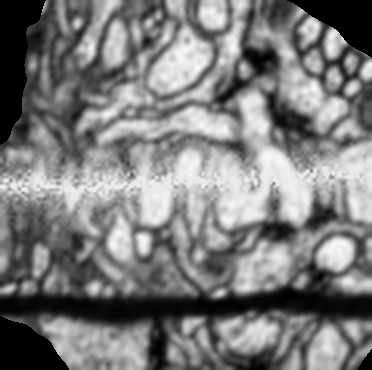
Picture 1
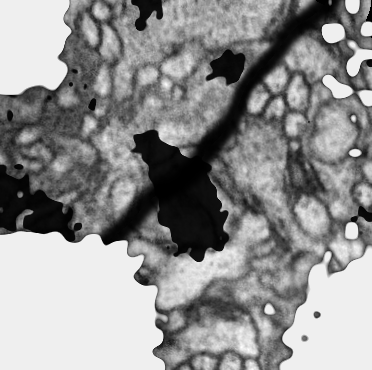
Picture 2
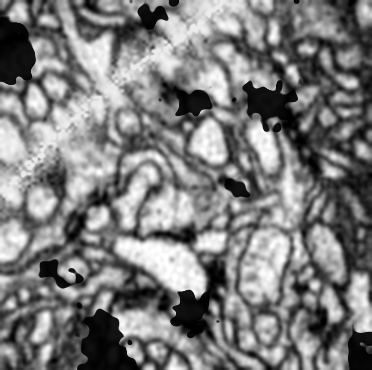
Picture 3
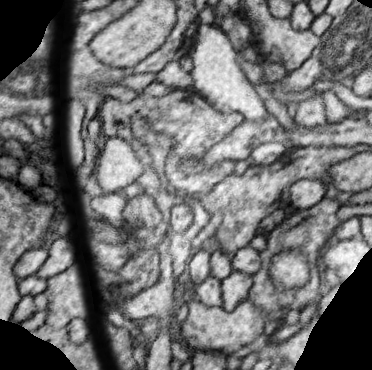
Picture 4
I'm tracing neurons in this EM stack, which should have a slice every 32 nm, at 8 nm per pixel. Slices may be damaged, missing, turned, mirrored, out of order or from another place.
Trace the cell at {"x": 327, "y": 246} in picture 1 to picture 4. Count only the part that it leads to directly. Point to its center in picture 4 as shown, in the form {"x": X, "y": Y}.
{"x": 306, "y": 191}

